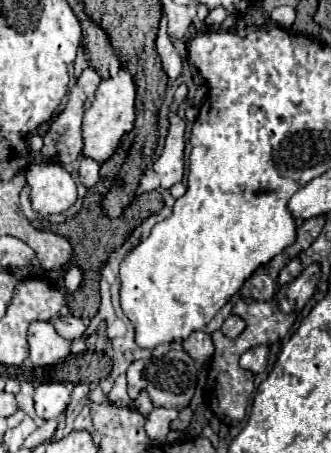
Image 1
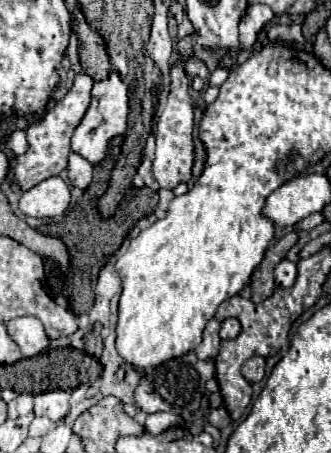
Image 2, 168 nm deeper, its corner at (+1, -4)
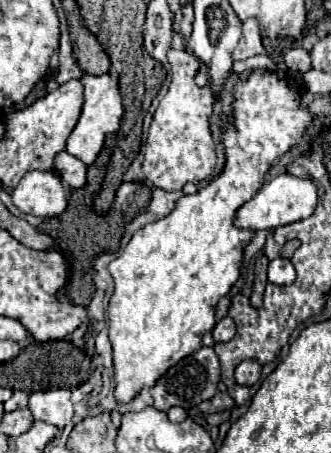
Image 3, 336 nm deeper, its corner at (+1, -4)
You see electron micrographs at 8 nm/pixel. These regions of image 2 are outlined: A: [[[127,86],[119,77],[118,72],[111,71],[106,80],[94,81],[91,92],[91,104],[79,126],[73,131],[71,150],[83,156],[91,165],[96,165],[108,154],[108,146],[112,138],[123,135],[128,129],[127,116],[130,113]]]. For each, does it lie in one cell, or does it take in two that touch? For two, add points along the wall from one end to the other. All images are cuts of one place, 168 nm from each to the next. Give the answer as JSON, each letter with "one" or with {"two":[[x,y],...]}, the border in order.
{"A":"one"}

